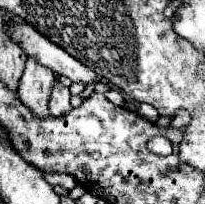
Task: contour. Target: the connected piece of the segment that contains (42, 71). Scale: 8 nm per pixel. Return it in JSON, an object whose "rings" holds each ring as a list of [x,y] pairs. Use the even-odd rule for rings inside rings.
{"rings":[[[27,59],[27,67],[21,77],[17,95],[21,97],[21,103],[25,103],[25,107],[39,119],[51,117],[49,97],[53,91],[53,83],[55,73],[51,69],[39,65],[35,59]]]}

